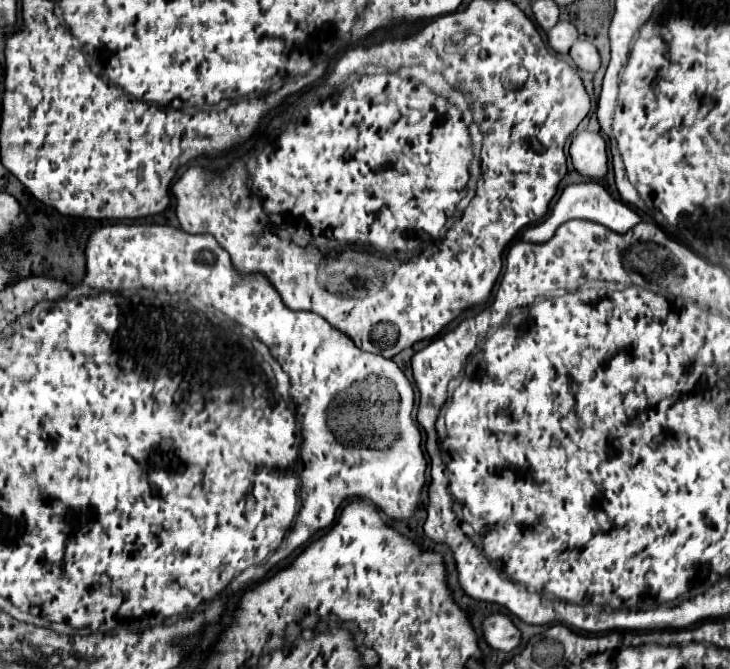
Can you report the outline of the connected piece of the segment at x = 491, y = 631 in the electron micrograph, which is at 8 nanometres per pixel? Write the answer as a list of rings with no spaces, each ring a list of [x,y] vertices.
[[[491,614],[489,618],[485,618],[483,634],[489,646],[493,646],[495,650],[511,652],[521,644],[521,632],[503,614]]]

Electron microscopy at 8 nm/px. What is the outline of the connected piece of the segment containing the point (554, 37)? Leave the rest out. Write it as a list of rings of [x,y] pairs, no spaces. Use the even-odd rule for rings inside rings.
[[[559,22],[555,28],[549,30],[549,44],[561,56],[569,54],[575,40],[577,40],[577,28],[571,22]]]

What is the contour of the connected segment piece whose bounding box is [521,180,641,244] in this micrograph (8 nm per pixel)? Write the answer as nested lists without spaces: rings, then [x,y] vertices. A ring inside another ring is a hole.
[[[586,180],[565,186],[565,190],[561,192],[561,196],[559,196],[553,212],[549,214],[549,218],[545,218],[543,222],[539,222],[537,226],[527,228],[527,230],[521,234],[521,240],[523,240],[523,242],[533,242],[533,244],[547,242],[549,238],[553,238],[555,230],[557,230],[563,222],[573,220],[573,218],[591,220],[591,222],[595,220],[595,222],[599,222],[599,224],[603,224],[603,226],[607,226],[609,230],[619,232],[619,234],[625,234],[627,230],[631,230],[633,226],[637,226],[637,224],[641,222],[639,214],[637,214],[633,208],[629,208],[629,206],[627,206],[625,202],[621,202],[621,200],[615,200],[615,198],[603,188],[603,185],[593,180]]]

